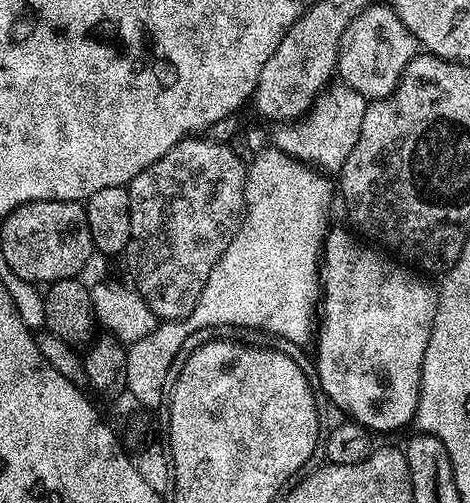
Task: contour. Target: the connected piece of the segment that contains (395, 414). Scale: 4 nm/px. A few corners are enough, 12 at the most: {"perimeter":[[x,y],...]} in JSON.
{"perimeter":[[342,226],[320,251],[317,383],[418,413],[438,290]]}

